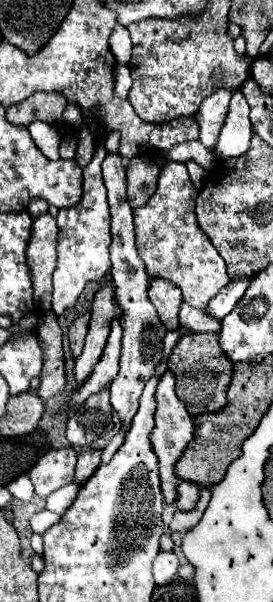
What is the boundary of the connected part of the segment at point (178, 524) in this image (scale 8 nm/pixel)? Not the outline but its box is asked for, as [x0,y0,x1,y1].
[169,488,211,531]

